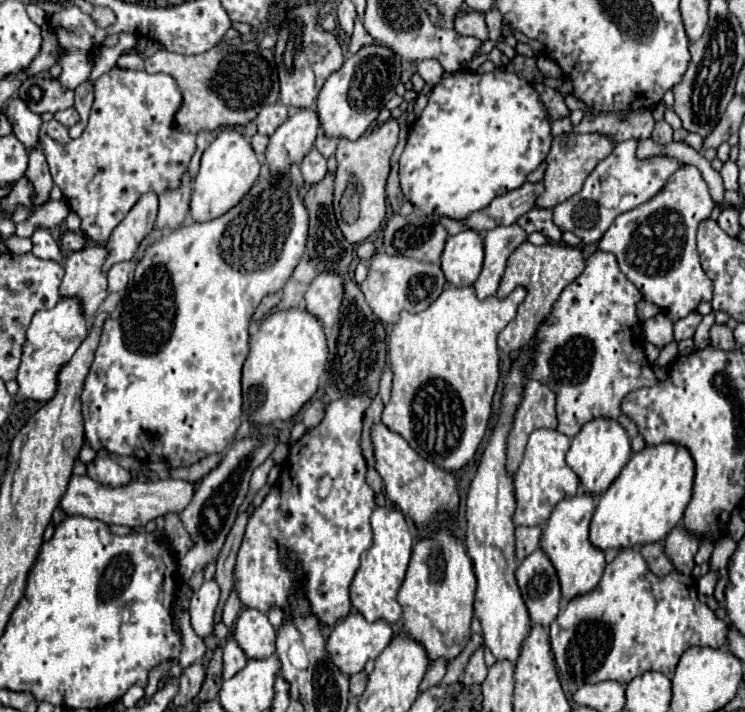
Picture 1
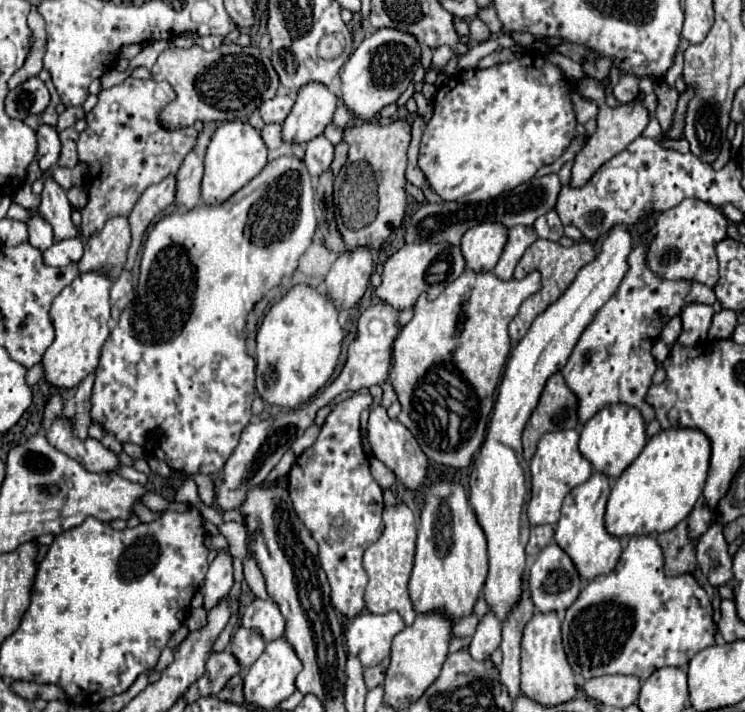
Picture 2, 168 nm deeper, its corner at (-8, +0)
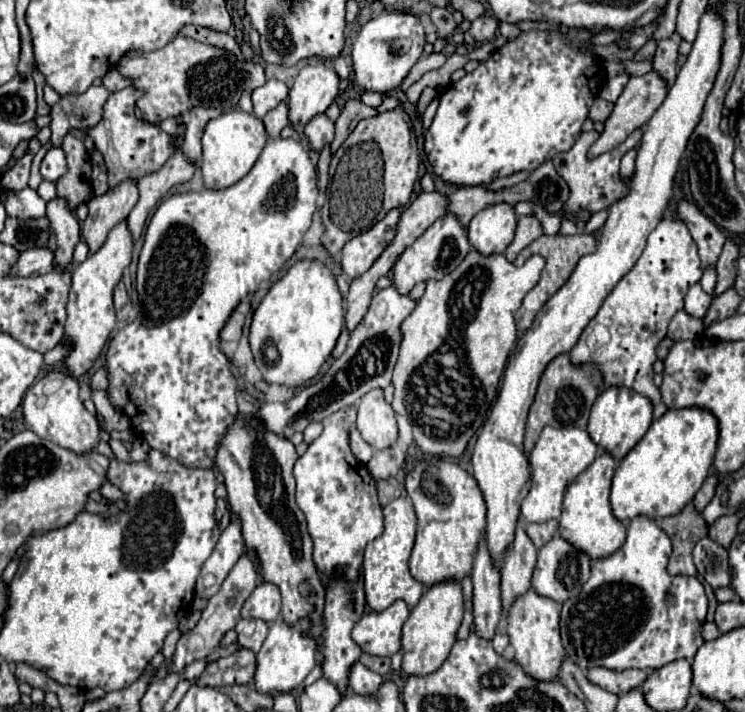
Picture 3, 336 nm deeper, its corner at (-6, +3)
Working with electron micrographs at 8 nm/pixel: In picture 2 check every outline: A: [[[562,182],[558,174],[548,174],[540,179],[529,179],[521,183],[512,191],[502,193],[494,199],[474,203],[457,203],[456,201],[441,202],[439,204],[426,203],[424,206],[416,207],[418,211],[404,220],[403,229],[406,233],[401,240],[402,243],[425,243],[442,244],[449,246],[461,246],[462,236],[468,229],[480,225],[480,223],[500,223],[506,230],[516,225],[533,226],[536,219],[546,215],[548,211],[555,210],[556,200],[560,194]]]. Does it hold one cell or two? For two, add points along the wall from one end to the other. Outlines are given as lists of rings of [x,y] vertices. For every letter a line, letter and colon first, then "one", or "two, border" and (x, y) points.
A: one

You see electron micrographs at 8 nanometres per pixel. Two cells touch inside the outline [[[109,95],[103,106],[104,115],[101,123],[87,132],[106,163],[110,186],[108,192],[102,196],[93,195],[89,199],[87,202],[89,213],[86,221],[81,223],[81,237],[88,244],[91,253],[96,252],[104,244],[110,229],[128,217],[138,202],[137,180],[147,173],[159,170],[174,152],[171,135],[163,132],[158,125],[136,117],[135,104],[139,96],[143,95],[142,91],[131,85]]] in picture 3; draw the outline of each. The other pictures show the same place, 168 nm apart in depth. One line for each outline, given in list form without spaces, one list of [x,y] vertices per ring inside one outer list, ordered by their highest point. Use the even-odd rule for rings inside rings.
[[[131,85],[109,95],[103,106],[104,115],[101,123],[91,128],[87,134],[92,138],[95,148],[102,154],[107,166],[109,186],[113,187],[127,177],[138,180],[147,173],[159,170],[174,152],[174,146],[171,135],[163,132],[158,125],[136,117],[135,104],[139,96],[143,95],[142,91]]]
[[[127,177],[119,184],[110,187],[102,196],[93,195],[87,202],[89,213],[81,223],[81,237],[93,253],[104,244],[108,232],[128,214],[139,199],[137,180]]]

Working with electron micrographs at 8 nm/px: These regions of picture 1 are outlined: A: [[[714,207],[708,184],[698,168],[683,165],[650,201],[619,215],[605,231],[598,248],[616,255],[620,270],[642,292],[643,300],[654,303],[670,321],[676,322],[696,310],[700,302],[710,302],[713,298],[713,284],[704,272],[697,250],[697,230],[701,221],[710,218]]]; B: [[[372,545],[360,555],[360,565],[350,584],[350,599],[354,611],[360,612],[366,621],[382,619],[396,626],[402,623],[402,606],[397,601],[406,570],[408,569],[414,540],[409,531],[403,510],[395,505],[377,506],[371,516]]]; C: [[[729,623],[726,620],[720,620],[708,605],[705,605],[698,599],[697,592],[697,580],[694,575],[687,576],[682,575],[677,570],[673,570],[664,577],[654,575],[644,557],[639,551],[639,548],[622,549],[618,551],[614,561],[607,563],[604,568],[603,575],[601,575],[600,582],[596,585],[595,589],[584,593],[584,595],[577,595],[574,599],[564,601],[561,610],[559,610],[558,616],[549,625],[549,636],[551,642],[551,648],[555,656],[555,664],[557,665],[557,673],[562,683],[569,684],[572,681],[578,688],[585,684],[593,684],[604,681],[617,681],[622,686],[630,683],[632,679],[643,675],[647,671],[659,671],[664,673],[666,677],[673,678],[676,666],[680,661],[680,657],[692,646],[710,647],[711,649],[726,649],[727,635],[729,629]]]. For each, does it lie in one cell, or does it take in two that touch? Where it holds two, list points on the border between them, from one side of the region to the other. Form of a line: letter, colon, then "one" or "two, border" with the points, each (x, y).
A: one
B: one
C: one

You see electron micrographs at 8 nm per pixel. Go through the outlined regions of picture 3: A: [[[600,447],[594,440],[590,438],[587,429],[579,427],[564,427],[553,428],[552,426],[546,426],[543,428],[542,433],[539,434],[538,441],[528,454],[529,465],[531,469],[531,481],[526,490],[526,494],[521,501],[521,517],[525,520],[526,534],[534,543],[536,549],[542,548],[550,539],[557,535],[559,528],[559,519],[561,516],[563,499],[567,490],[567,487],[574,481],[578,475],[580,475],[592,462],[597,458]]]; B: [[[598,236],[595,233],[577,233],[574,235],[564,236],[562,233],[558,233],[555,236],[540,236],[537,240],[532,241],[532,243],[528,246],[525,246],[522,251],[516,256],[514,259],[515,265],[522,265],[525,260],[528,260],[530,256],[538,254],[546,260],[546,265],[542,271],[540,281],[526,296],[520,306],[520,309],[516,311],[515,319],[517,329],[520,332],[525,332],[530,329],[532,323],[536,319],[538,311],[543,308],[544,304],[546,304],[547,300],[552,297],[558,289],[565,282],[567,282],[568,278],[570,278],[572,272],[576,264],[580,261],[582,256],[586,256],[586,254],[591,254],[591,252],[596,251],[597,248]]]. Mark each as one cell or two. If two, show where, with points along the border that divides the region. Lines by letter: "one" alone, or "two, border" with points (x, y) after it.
A: two, border (558, 519), (552, 518), (526, 524)
B: one

